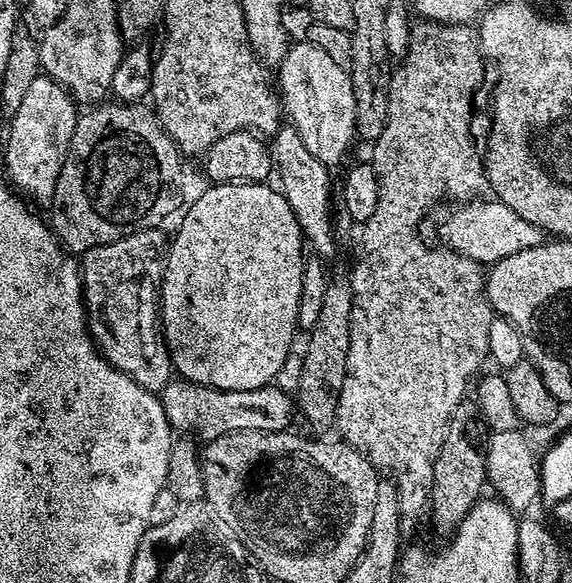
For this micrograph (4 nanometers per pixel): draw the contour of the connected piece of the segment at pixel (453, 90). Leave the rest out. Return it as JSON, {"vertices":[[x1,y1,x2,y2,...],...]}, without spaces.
{"vertices":[[433,21,415,22,410,29,409,50,401,56,399,67,393,68,390,77,390,100,388,101,388,117,384,121,384,133,372,145,372,162,374,172,380,185,380,197,376,201,376,213,368,217,366,223,361,224,362,231,362,256,354,267,354,276,348,279,348,286,354,292,354,304,350,314,350,332,348,333,348,365,342,392,338,398,338,413,336,416,337,430,342,430,341,438,350,446,355,447,361,455,369,461,379,472,387,471,389,478,398,488,398,500,400,501,400,513,402,514,402,534,410,537,414,531,414,519,418,514,427,510,430,501,430,490,432,489,432,473,436,457,440,457,440,445,444,445,444,437,448,437,448,425,452,421,452,413,464,402,462,395,470,378,482,367,482,362,487,362,490,350,488,349,488,329,492,329,492,321,496,317,494,310,484,294,486,289,486,275,483,268,473,259,455,257,453,254,442,251,425,251,418,244,414,234,422,223,429,207,437,205,441,199,456,199,452,201,470,201,481,196,487,190,486,168,480,147,474,144,470,136,470,110,474,107,474,94,482,83,482,63,484,56,478,45,475,32,466,25,447,25]]}

